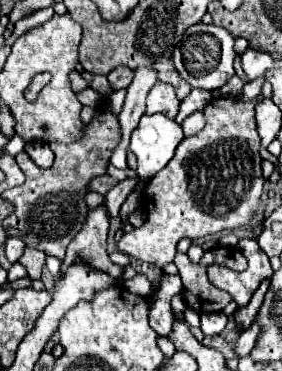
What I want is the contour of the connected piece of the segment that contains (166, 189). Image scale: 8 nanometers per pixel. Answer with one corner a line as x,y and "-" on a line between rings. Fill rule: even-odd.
258,95
254,101
244,103
236,97
228,99
216,99
210,101
204,109
206,115
206,125
200,133
192,137
184,137
184,141
178,145
176,155
172,161
158,173
154,179
150,179
142,191
142,209
146,209
146,223
132,233
126,233
118,249
130,257
150,261
158,267
164,267
166,263
174,261
176,255
176,245
180,239
200,239
206,235
220,233
224,229
236,229
240,225
248,225
252,221
252,215
258,207
262,187
264,187
264,177
260,171
262,157
258,153
260,149
260,135
256,131
256,121
254,121
254,107
256,101
262,95

